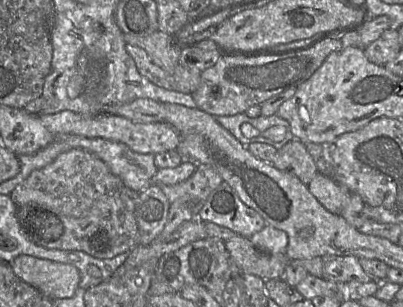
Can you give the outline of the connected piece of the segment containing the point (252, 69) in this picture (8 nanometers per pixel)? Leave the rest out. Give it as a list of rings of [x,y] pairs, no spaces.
[[[357,31],[327,38],[312,48],[292,53],[258,57],[220,57],[215,65],[202,71],[199,86],[191,95],[198,109],[214,117],[245,113],[251,106],[260,105],[290,88],[297,88],[312,76],[331,52],[360,45],[360,34]]]

